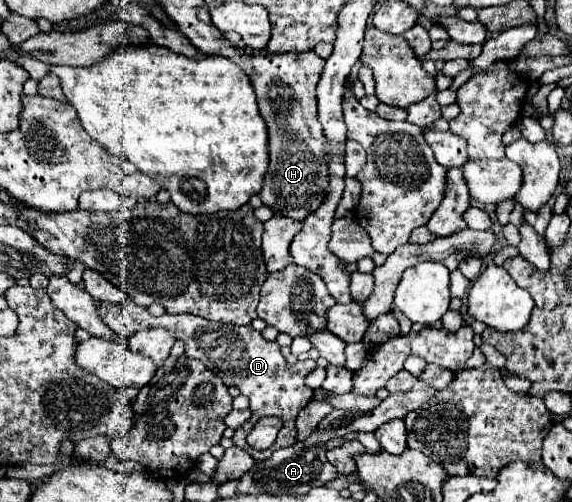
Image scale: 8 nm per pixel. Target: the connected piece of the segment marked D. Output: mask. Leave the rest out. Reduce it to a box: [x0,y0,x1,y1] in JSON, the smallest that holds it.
[102,301,316,461]

